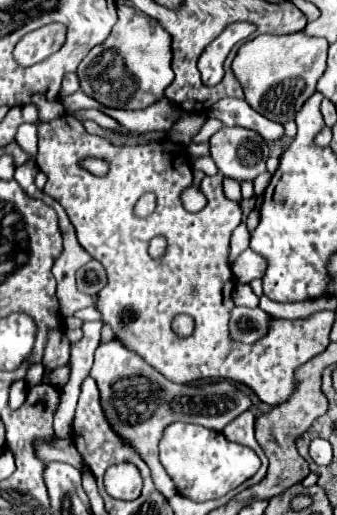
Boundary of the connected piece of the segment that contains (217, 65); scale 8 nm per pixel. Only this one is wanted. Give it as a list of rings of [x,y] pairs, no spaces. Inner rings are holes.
[[[237,22],[227,26],[227,30],[223,30],[223,34],[219,38],[215,38],[201,54],[199,58],[199,72],[201,78],[207,86],[215,86],[221,82],[223,78],[223,62],[227,58],[227,54],[231,52],[231,48],[239,42],[239,40],[247,40],[251,34],[255,32],[255,26],[249,22]]]

